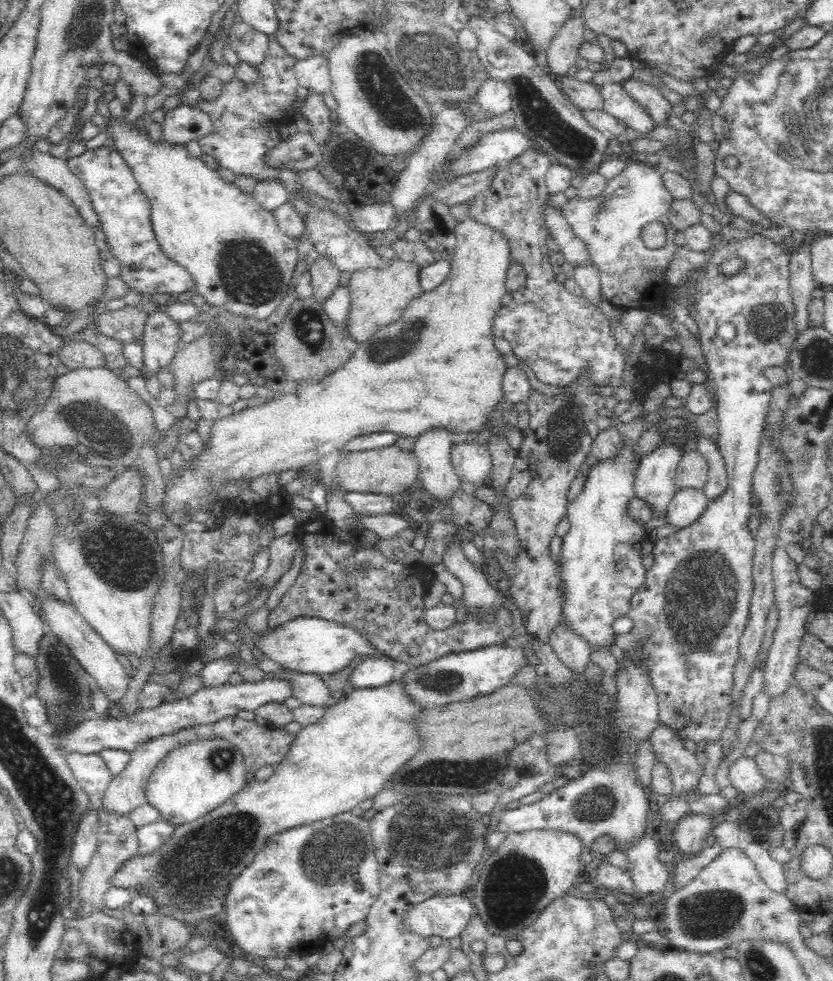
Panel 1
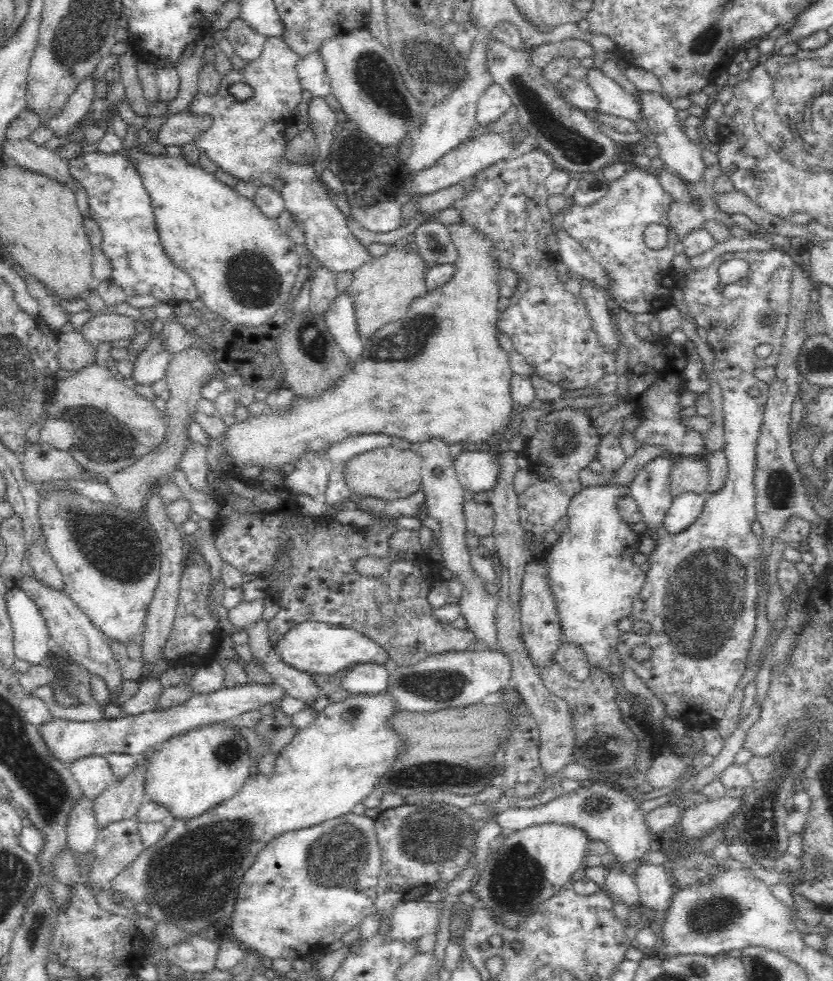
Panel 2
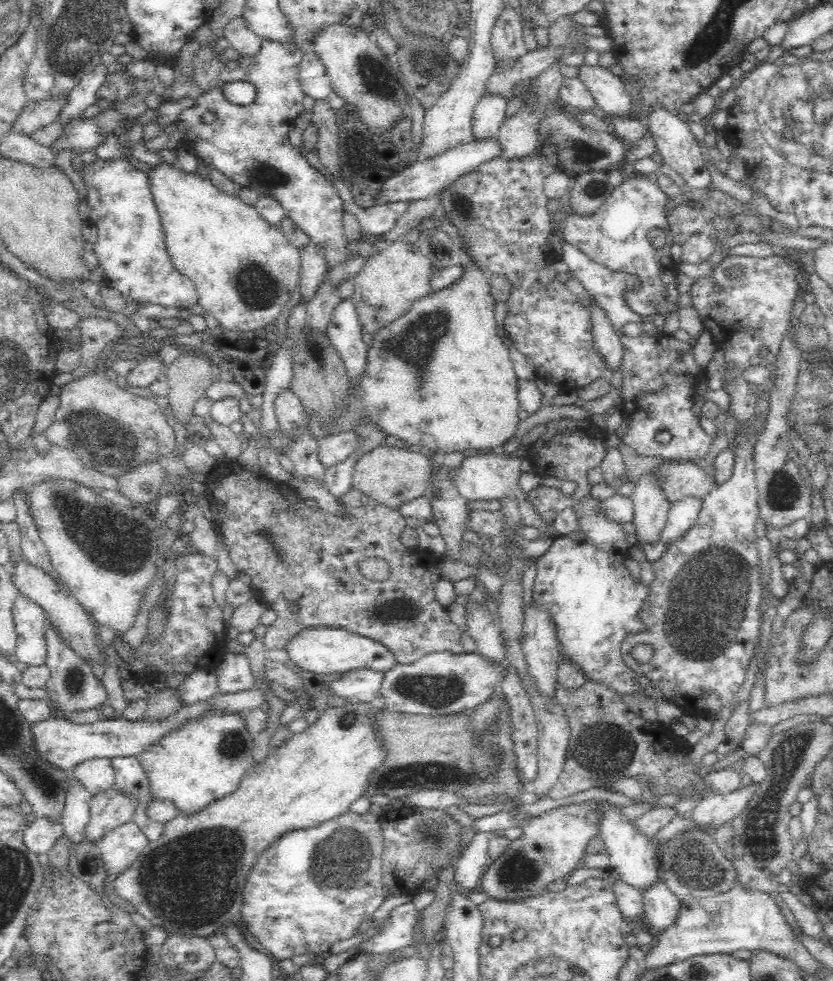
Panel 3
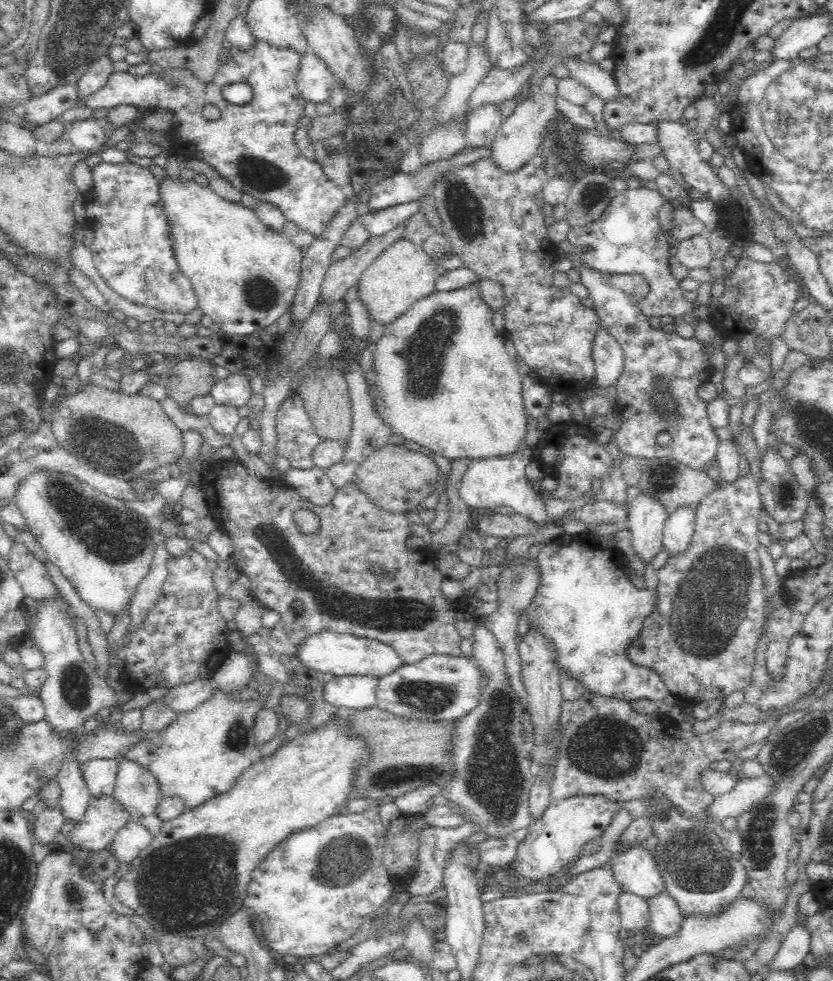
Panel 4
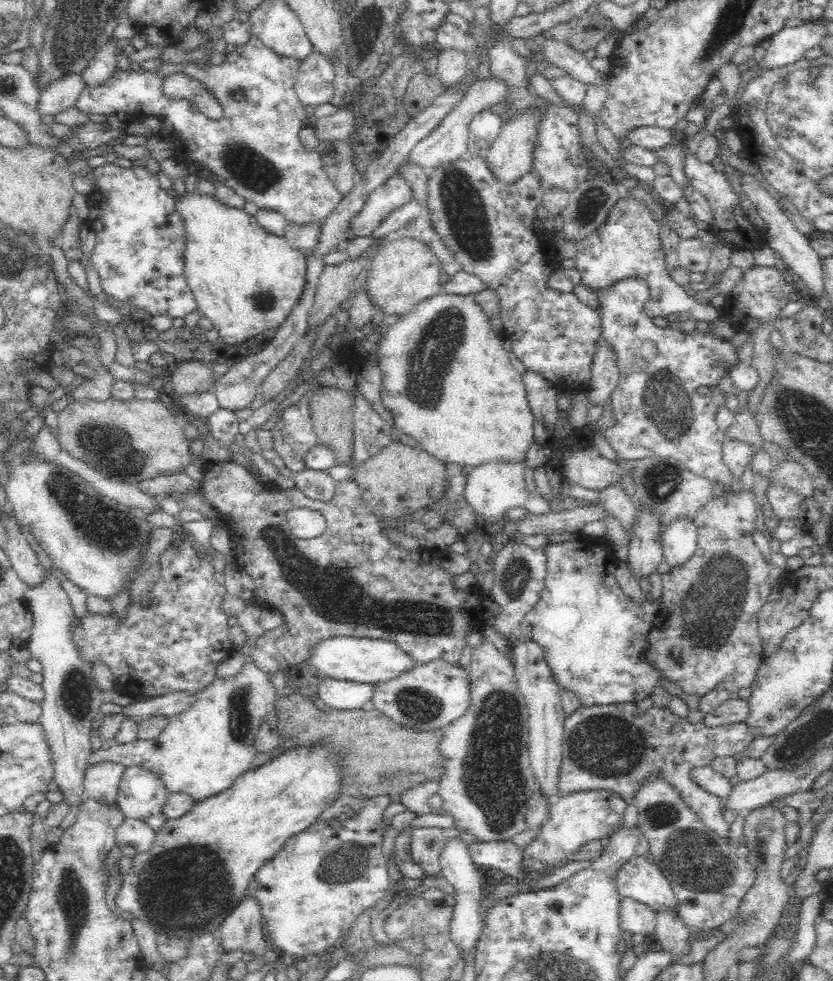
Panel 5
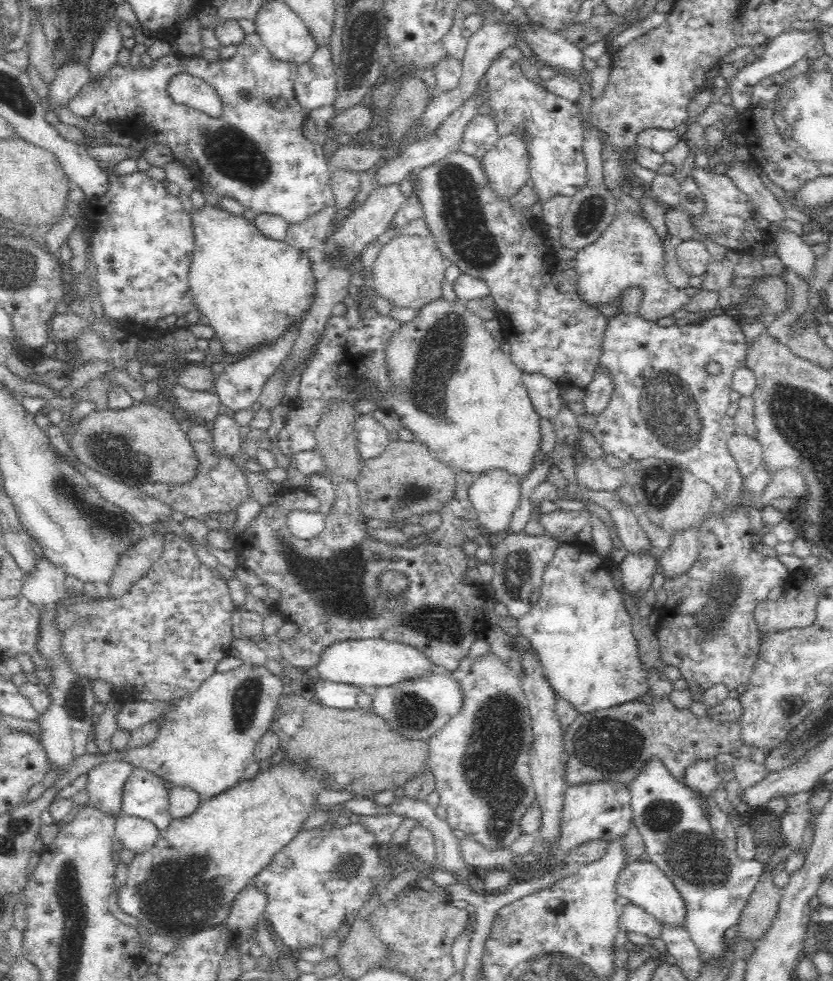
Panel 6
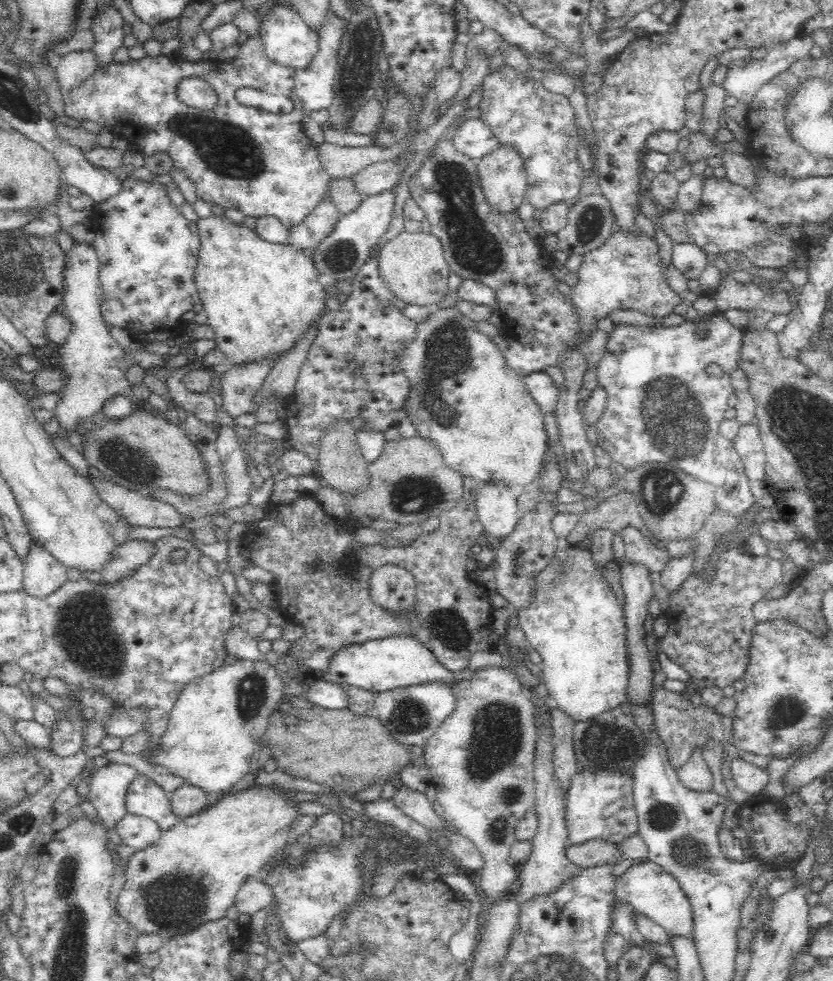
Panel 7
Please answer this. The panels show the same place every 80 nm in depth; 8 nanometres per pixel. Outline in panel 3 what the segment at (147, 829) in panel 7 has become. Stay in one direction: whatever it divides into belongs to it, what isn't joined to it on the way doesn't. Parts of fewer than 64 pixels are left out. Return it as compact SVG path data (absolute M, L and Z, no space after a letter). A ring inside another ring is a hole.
M130 821L110 830L97 846L102 851L108 874L114 875L126 870L148 843L144 831L134 821Z

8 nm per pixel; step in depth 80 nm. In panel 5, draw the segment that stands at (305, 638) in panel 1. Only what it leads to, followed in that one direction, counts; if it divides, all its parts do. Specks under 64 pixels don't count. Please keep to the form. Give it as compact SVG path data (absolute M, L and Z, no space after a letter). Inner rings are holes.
M333 636L332 639L323 641L314 650L312 658L307 663L314 666L324 677L372 686L391 682L422 665L394 642L381 639L358 639L350 636Z

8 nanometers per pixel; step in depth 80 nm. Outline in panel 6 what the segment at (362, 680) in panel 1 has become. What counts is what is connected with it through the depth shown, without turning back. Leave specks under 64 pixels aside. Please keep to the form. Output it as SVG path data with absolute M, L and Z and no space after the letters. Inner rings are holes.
M321 679L314 688L314 701L320 705L340 710L353 709L360 690L350 684Z

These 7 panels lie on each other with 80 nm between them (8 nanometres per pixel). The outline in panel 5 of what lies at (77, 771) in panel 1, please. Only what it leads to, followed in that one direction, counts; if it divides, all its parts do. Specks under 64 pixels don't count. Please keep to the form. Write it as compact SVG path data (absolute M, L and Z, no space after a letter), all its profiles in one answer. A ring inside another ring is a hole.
M102 762L85 770L83 778L84 796L105 804L117 806L120 780L127 767L118 763Z

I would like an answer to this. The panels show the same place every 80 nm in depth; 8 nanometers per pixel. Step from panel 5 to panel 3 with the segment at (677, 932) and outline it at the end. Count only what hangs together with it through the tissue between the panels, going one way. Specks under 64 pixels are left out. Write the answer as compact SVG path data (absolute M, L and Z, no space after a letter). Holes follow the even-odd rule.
M661 882L642 892L645 903L644 928L656 928L664 933L676 924L681 901Z

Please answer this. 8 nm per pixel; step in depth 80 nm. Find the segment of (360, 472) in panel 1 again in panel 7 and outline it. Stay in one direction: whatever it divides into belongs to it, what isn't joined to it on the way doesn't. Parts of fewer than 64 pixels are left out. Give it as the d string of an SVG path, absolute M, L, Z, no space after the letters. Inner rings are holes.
M420 435L387 441L380 458L368 464L370 484L364 491L360 504L348 503L348 519L362 514L373 514L382 525L421 525L430 518L439 518L444 511L456 508L464 498L464 476L454 470L444 459L440 445Z

